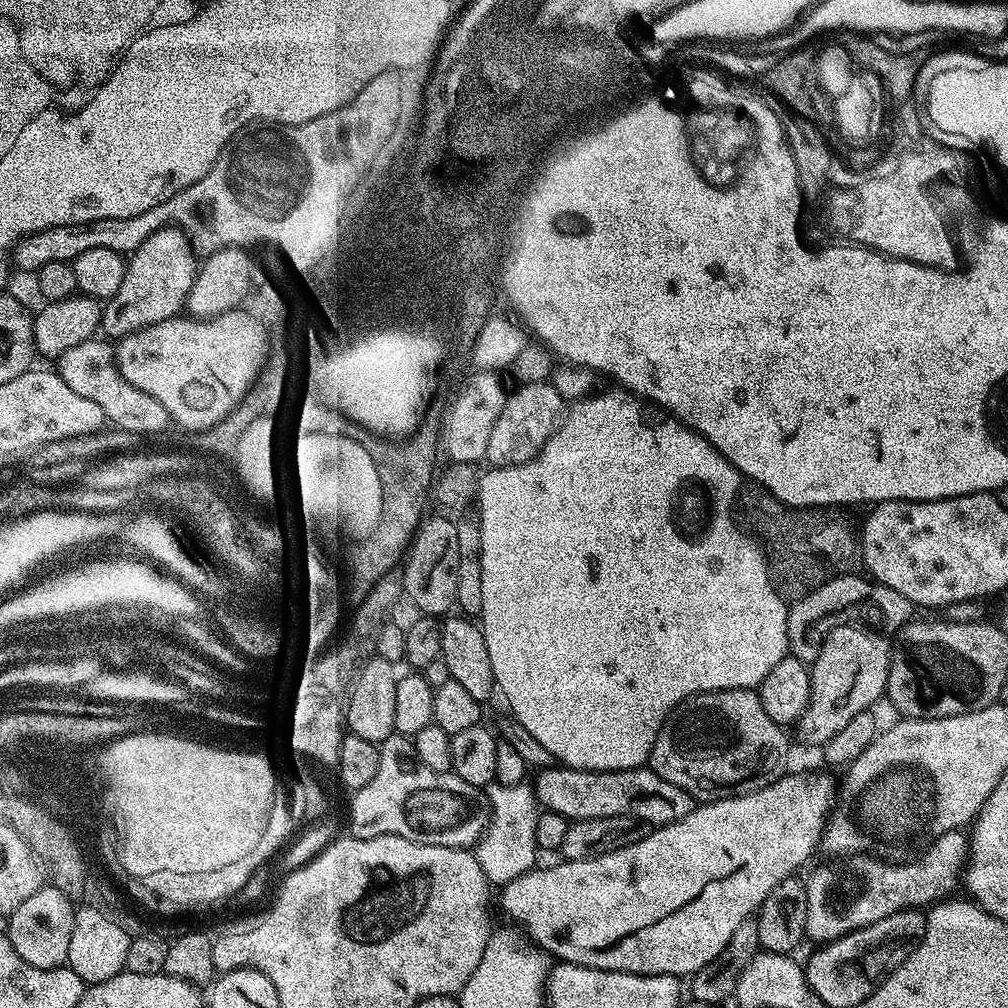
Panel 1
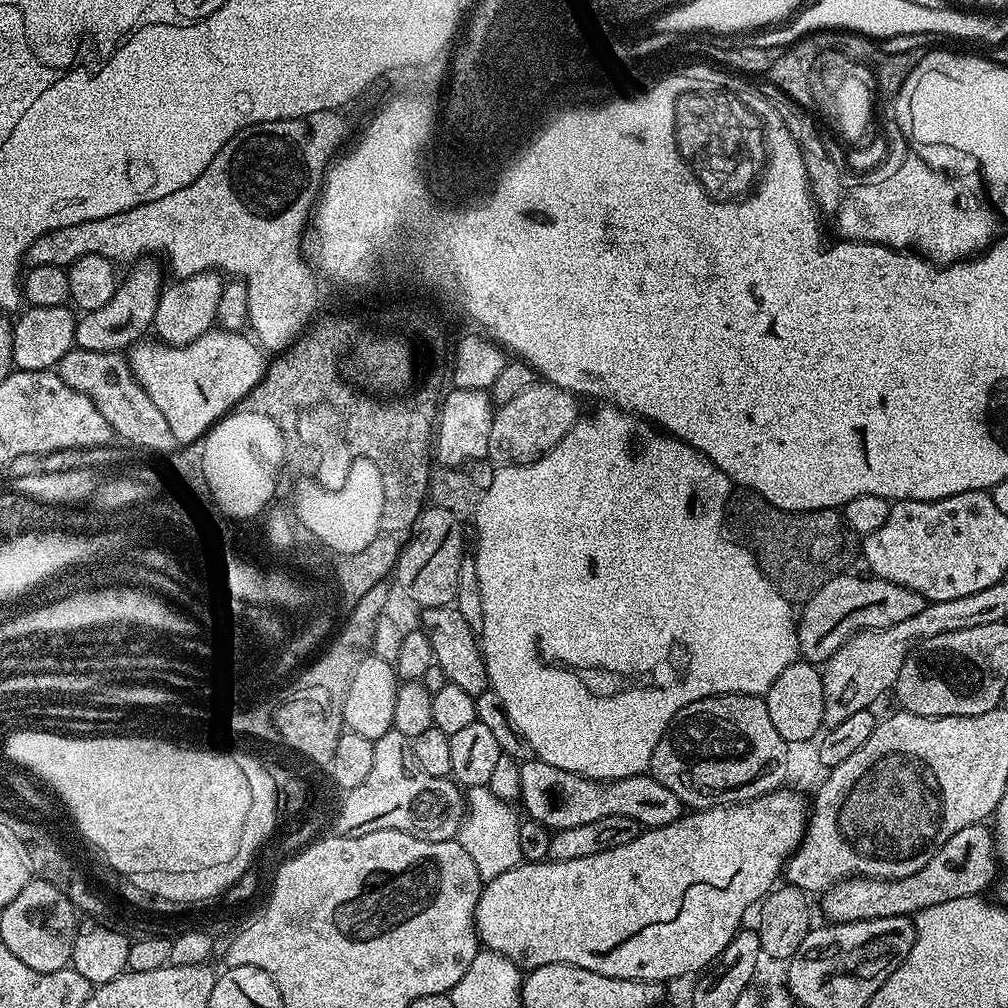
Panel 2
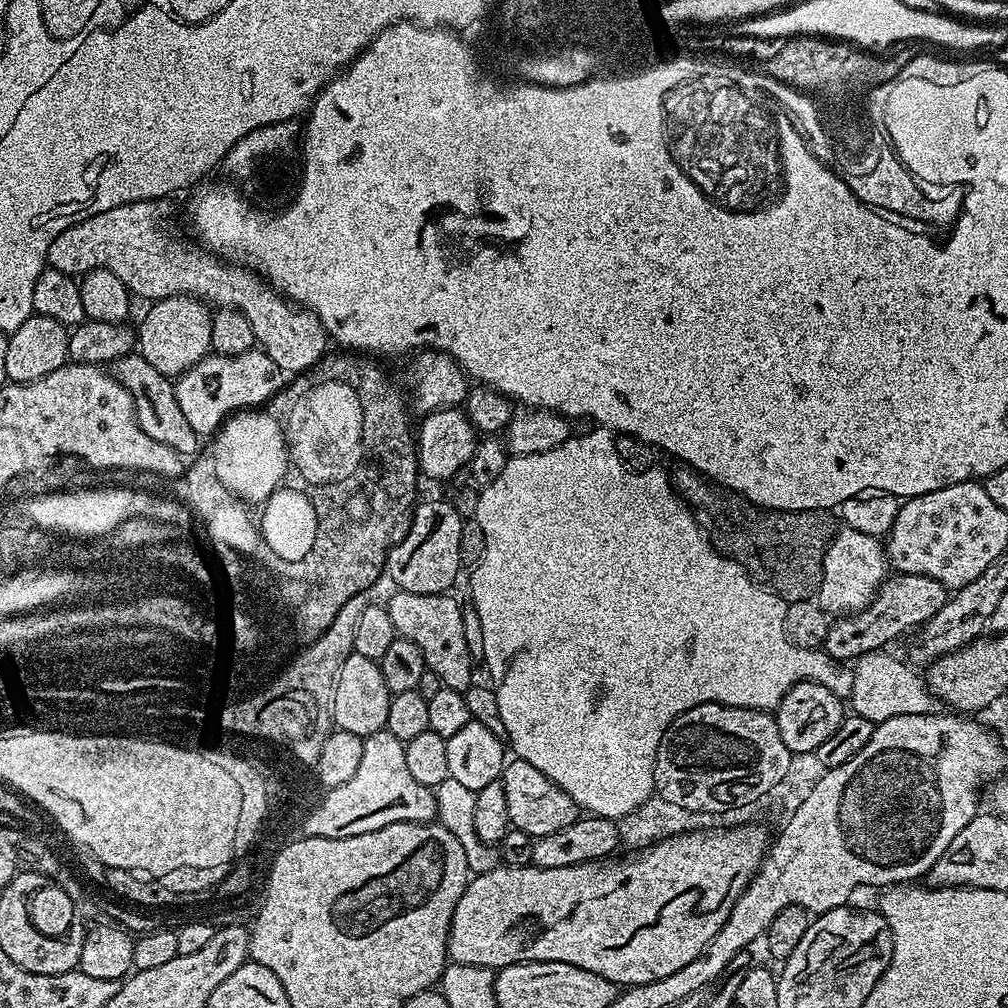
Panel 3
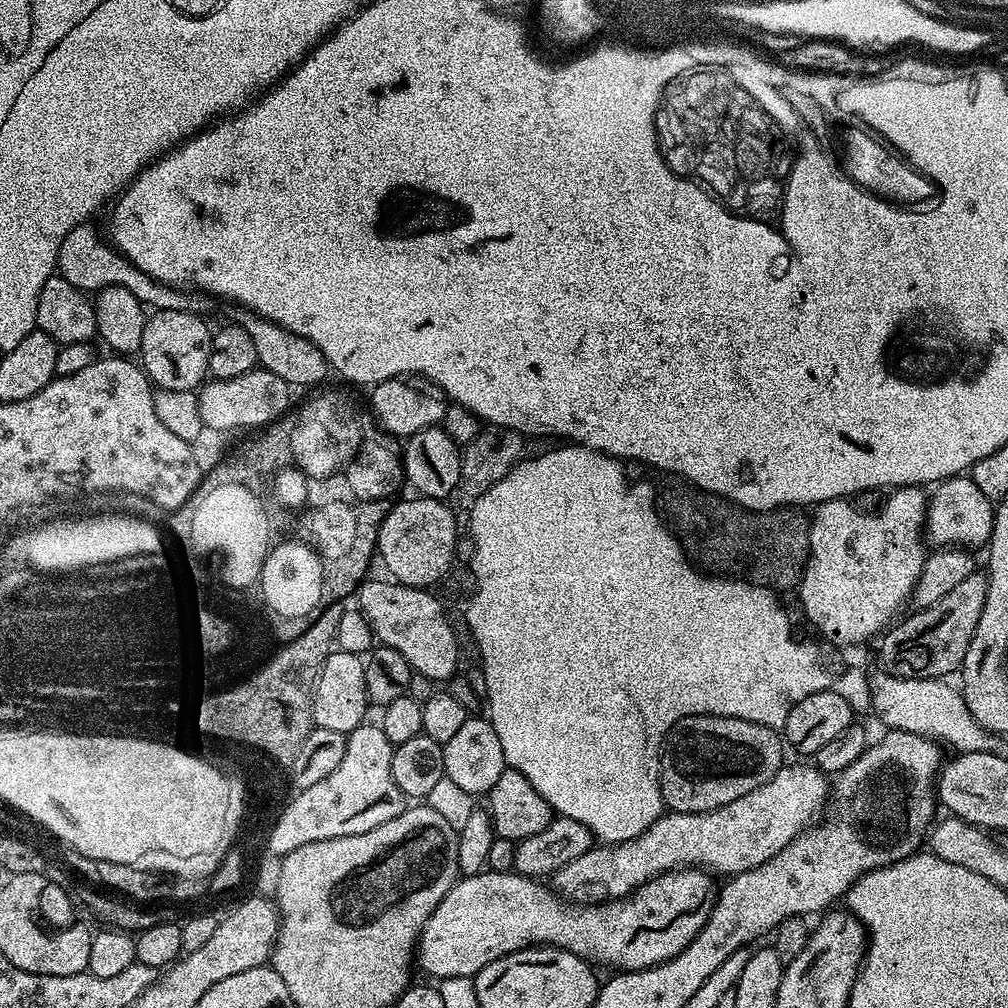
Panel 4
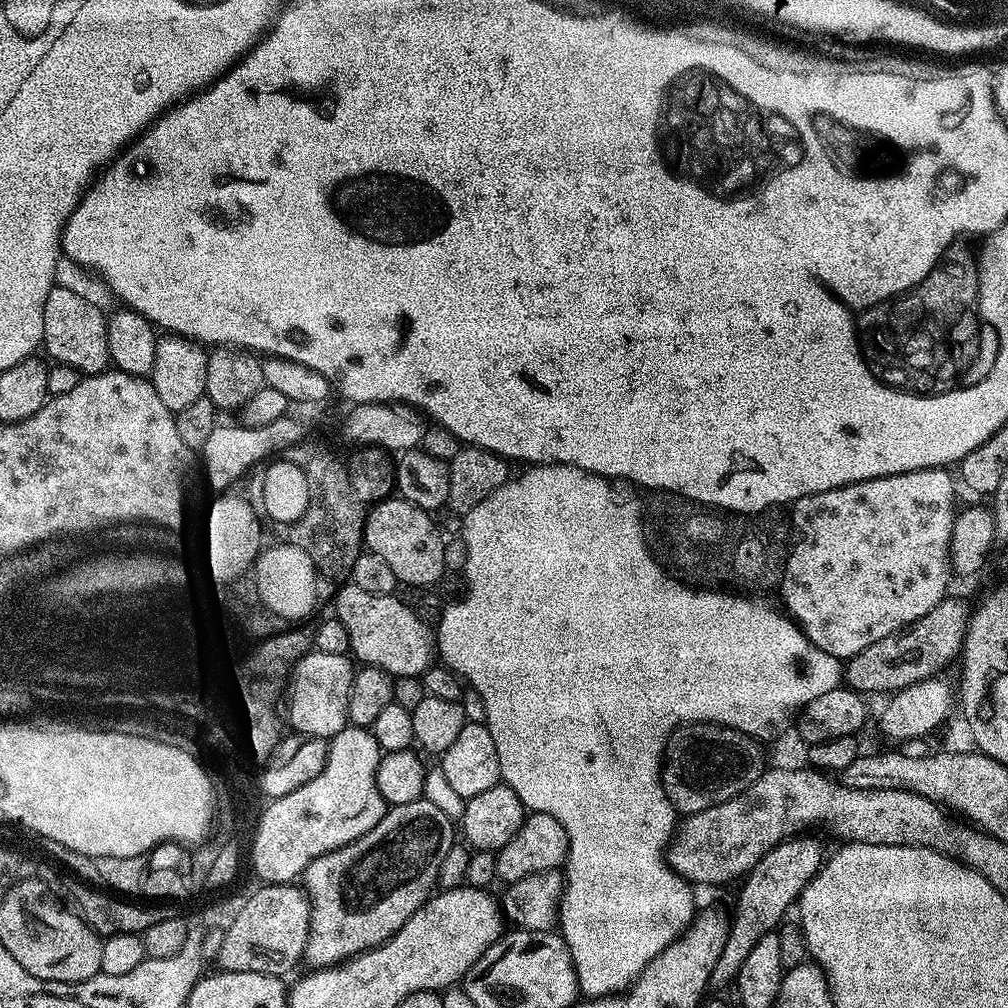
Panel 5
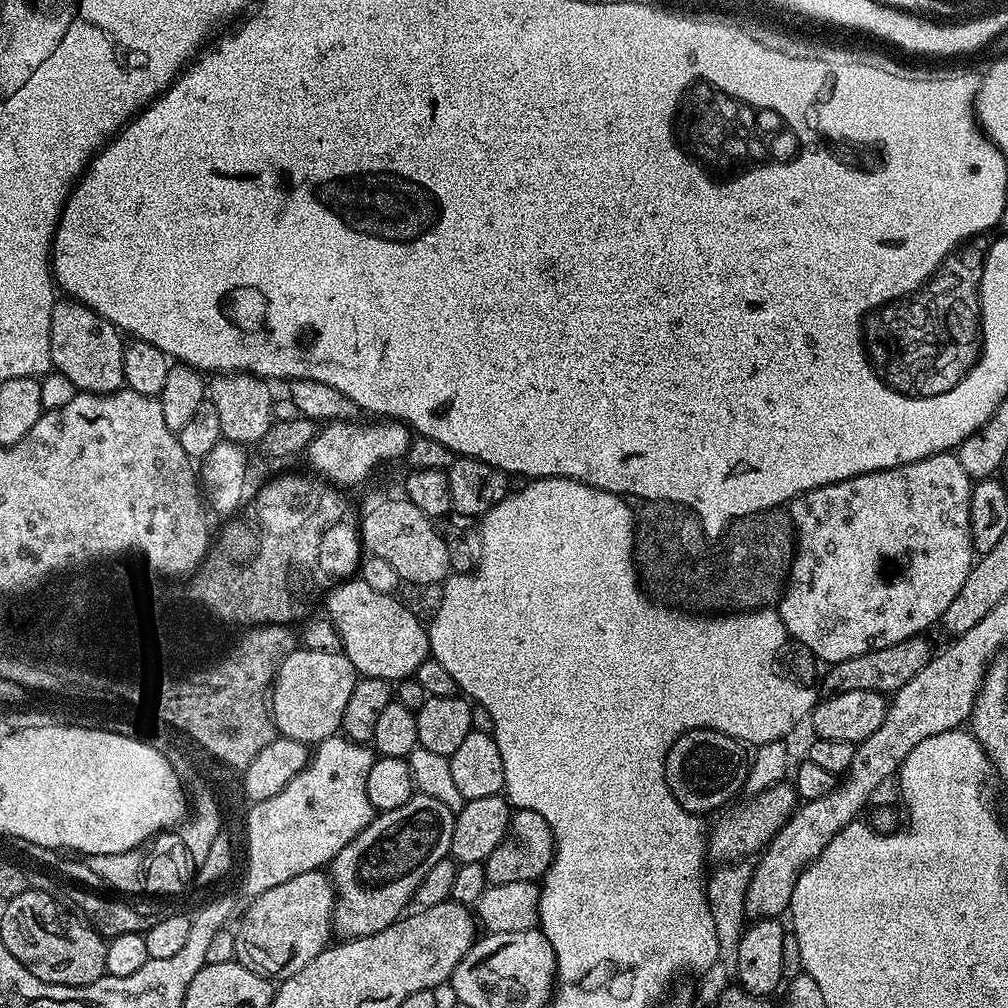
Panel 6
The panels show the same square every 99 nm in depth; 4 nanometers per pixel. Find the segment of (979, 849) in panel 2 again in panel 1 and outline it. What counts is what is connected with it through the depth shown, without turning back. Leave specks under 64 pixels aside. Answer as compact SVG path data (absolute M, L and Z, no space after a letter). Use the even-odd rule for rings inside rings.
M957 830L942 834L923 849L924 852L917 860L909 864L887 864L884 858L877 858L872 854L849 854L839 858L832 858L829 864L820 864L809 876L806 876L808 889L806 890L806 930L805 937L809 941L817 940L817 945L823 946L831 941L842 938L851 932L870 926L874 922L882 922L882 918L890 918L890 914L905 910L920 910L927 906L943 901L944 896L961 875L966 864L966 853L970 844L963 831Z

